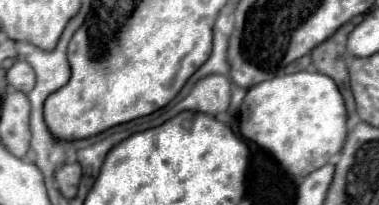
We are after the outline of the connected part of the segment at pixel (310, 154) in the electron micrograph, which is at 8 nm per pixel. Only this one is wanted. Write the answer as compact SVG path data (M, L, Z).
M317 71L277 75L247 91L239 131L245 139L269 151L289 175L307 177L341 151L347 135L347 111L331 77Z

